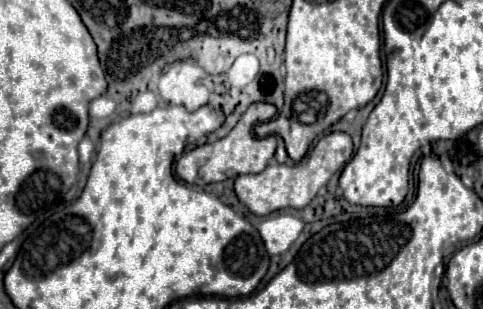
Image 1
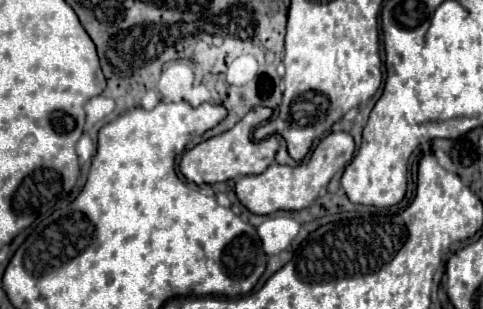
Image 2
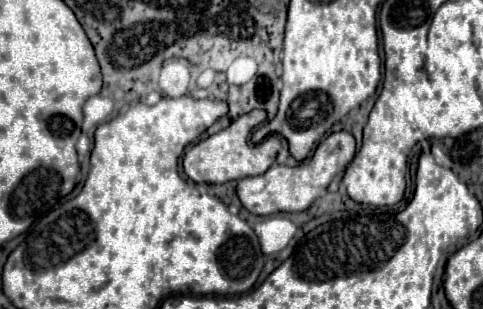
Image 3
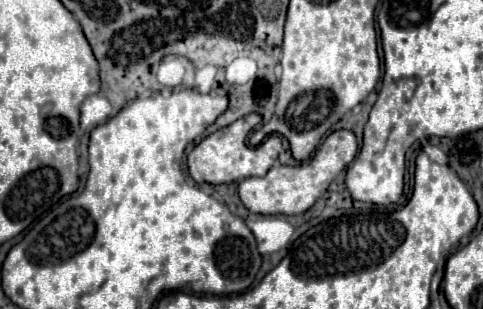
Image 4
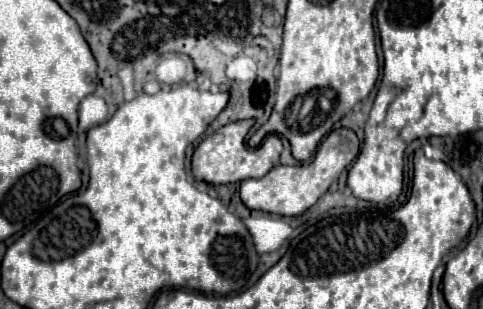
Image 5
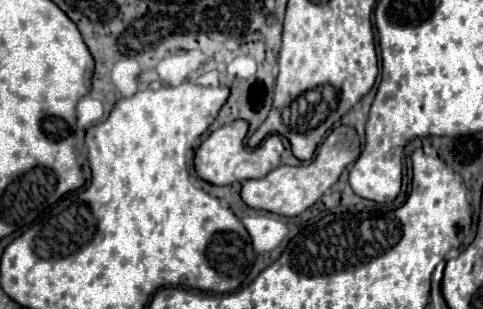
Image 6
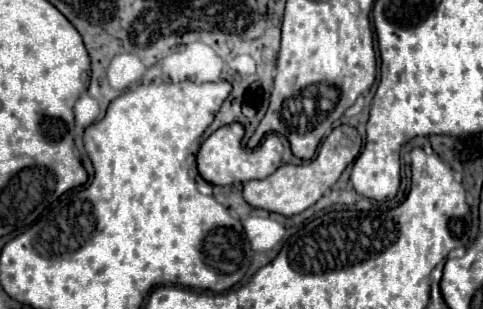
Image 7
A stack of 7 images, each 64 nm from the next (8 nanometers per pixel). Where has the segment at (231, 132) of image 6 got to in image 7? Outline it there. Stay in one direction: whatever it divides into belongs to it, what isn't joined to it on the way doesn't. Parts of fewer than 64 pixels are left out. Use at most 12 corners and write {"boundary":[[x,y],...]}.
{"boundary":[[244,126],[210,134],[198,154],[200,176],[216,186],[270,176],[282,142],[268,134],[248,150]]}

